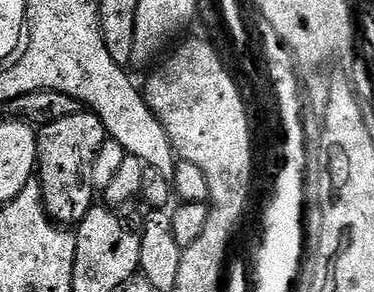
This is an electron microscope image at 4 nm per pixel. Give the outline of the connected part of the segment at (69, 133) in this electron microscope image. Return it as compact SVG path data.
M80 111L66 118L47 123L36 130L36 176L41 182L43 203L50 218L62 227L76 226L95 204L95 190L91 171L95 167L95 155L107 140L103 123L92 111Z

